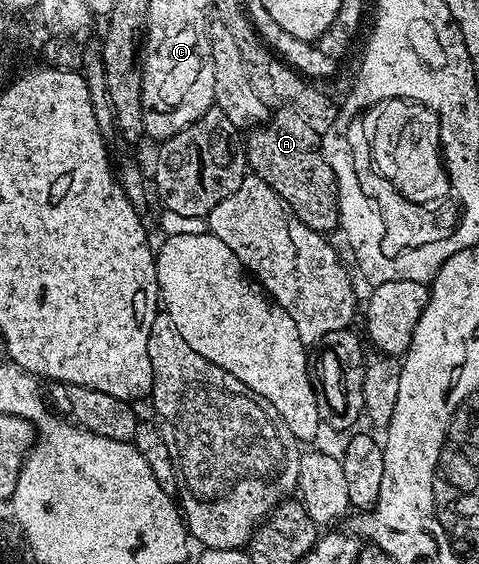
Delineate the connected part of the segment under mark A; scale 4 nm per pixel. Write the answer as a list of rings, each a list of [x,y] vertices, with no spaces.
[[[279,107],[261,126],[245,137],[249,171],[259,176],[312,230],[323,234],[339,227],[338,183],[322,153],[320,133],[293,108]]]

